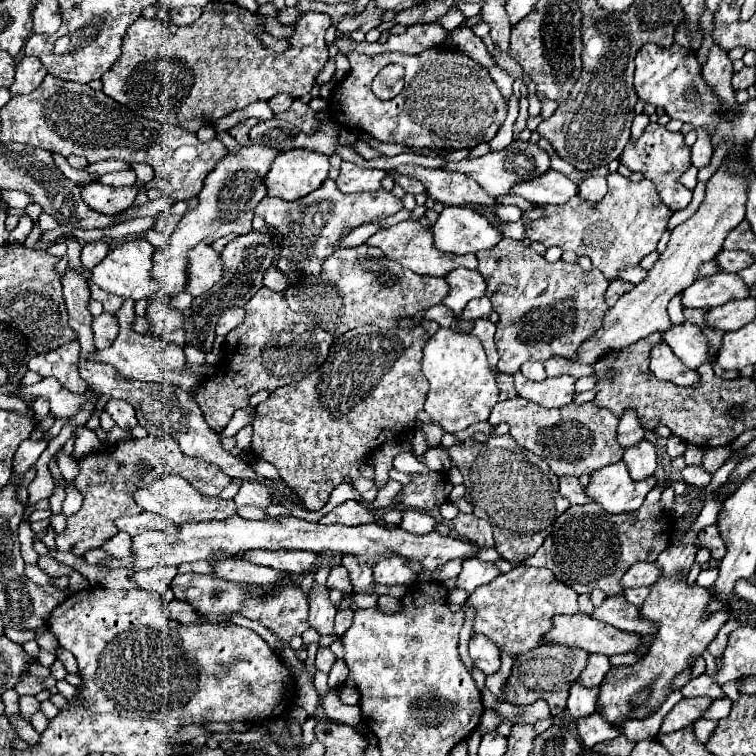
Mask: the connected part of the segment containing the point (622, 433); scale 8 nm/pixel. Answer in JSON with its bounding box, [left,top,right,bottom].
[617,410,645,448]

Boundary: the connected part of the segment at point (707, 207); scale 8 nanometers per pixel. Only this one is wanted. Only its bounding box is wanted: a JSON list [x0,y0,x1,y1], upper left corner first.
[569,168,747,364]

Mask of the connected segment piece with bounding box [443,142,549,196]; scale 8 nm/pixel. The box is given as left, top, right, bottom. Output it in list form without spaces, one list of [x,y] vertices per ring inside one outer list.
[[[511,142],[501,152],[489,152],[481,158],[465,158],[461,162],[445,162],[445,170],[463,172],[483,186],[489,196],[503,196],[519,182],[529,182],[543,176],[549,170],[549,154],[531,142]]]

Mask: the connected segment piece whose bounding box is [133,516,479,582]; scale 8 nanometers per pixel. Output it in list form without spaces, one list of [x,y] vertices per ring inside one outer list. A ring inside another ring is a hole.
[[[241,516],[231,518],[231,522],[199,522],[195,526],[179,526],[175,534],[159,532],[159,530],[149,530],[139,534],[139,538],[133,538],[133,556],[135,564],[133,570],[143,570],[143,568],[153,568],[153,566],[179,566],[183,562],[195,562],[195,560],[211,560],[211,554],[215,550],[223,550],[225,554],[235,556],[239,550],[253,550],[253,548],[267,548],[267,550],[281,550],[281,548],[291,548],[291,550],[311,550],[311,552],[321,552],[321,550],[333,550],[339,554],[353,554],[359,558],[359,562],[369,562],[375,564],[379,558],[387,554],[401,554],[405,558],[419,560],[423,564],[423,574],[417,576],[423,582],[431,580],[431,572],[441,568],[445,562],[459,558],[471,558],[479,546],[461,538],[453,536],[441,536],[437,532],[425,534],[425,536],[415,536],[407,534],[405,530],[397,528],[383,528],[377,522],[371,524],[361,524],[361,526],[323,526],[323,524],[313,524],[307,520],[299,518],[267,518],[267,520],[245,520]]]

